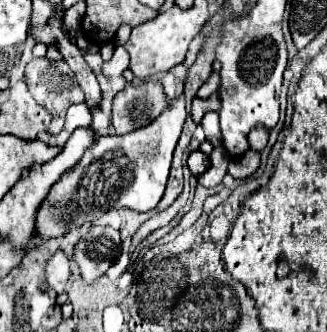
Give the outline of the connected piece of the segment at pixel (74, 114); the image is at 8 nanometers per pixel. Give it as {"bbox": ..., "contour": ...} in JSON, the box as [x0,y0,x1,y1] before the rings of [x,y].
{"bbox":[46,103,92,145],"contour":[[[82,103],[82,105],[72,105],[68,111],[66,111],[66,125],[62,129],[60,135],[56,137],[46,137],[46,141],[50,145],[64,145],[68,141],[68,137],[72,135],[72,131],[76,127],[88,127],[92,123],[92,115],[90,115],[90,109]]]}

